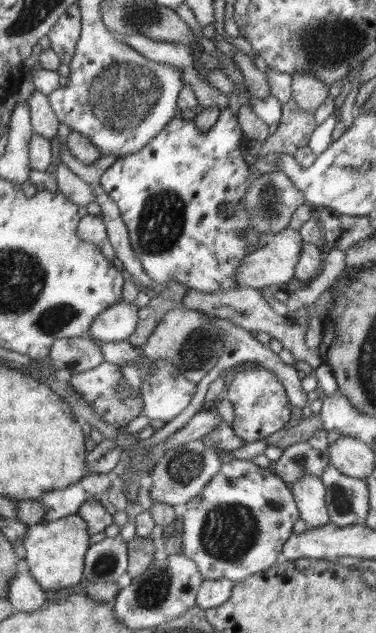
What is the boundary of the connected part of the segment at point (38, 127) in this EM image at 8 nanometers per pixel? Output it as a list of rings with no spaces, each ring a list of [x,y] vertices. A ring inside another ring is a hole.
[[[35,90],[25,103],[30,108],[30,119],[33,133],[42,137],[53,138],[58,131],[60,122],[54,113],[47,95]]]

